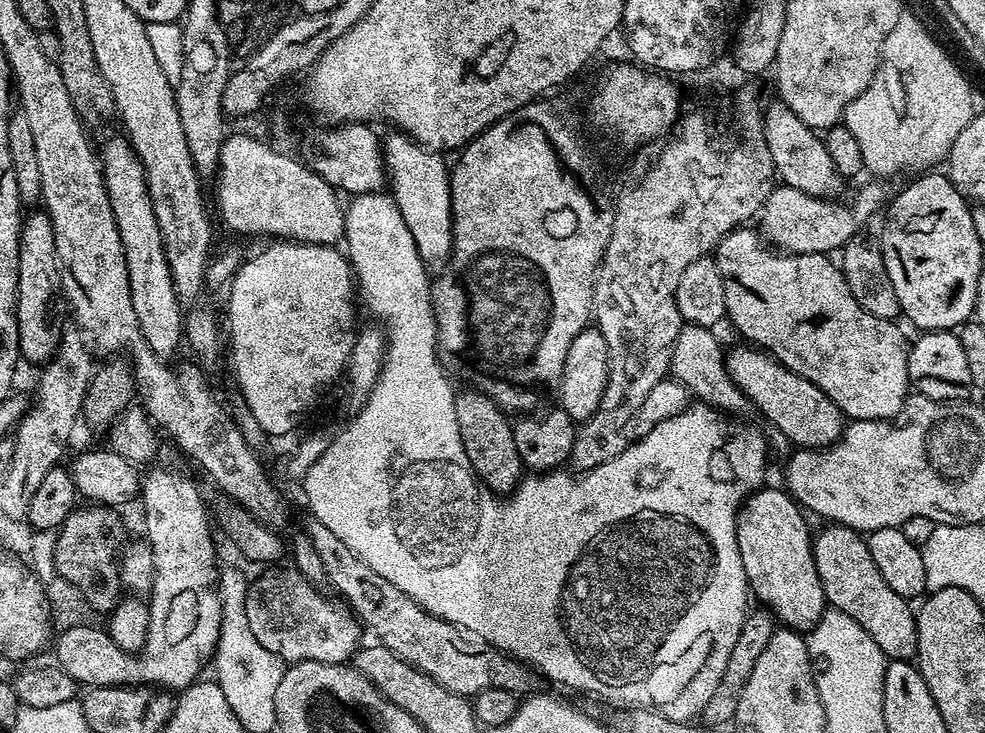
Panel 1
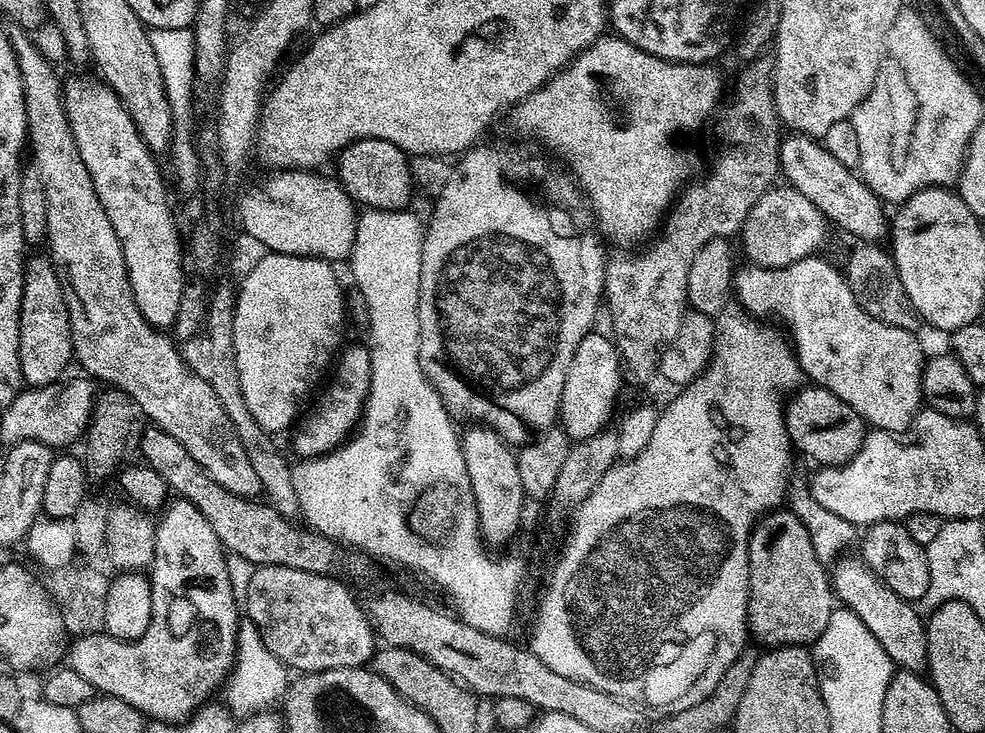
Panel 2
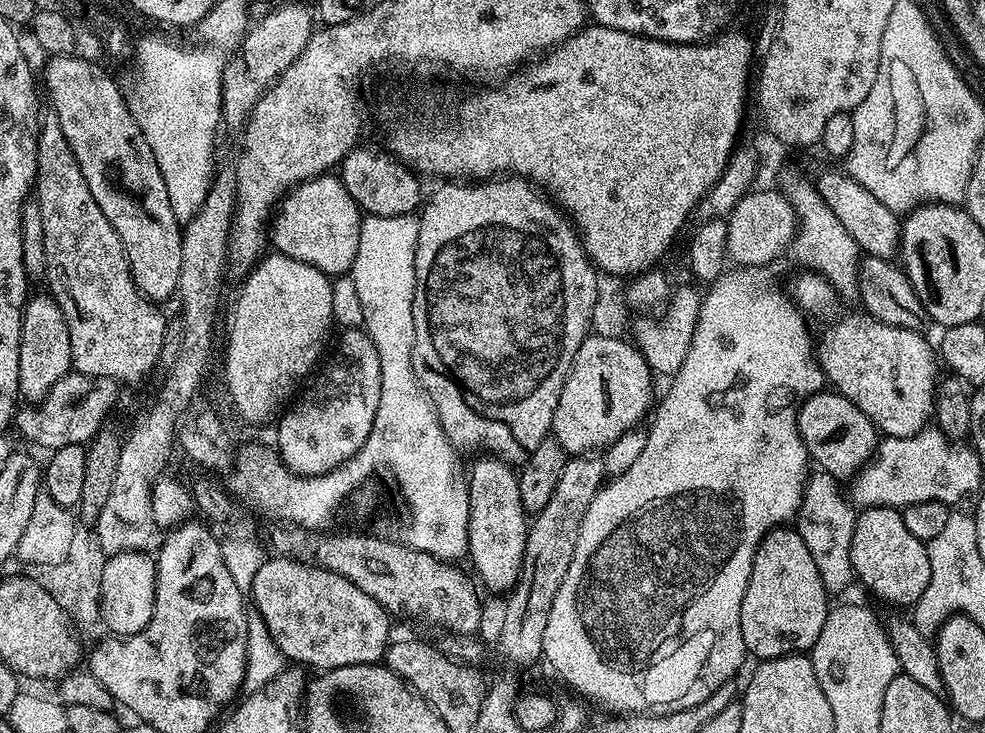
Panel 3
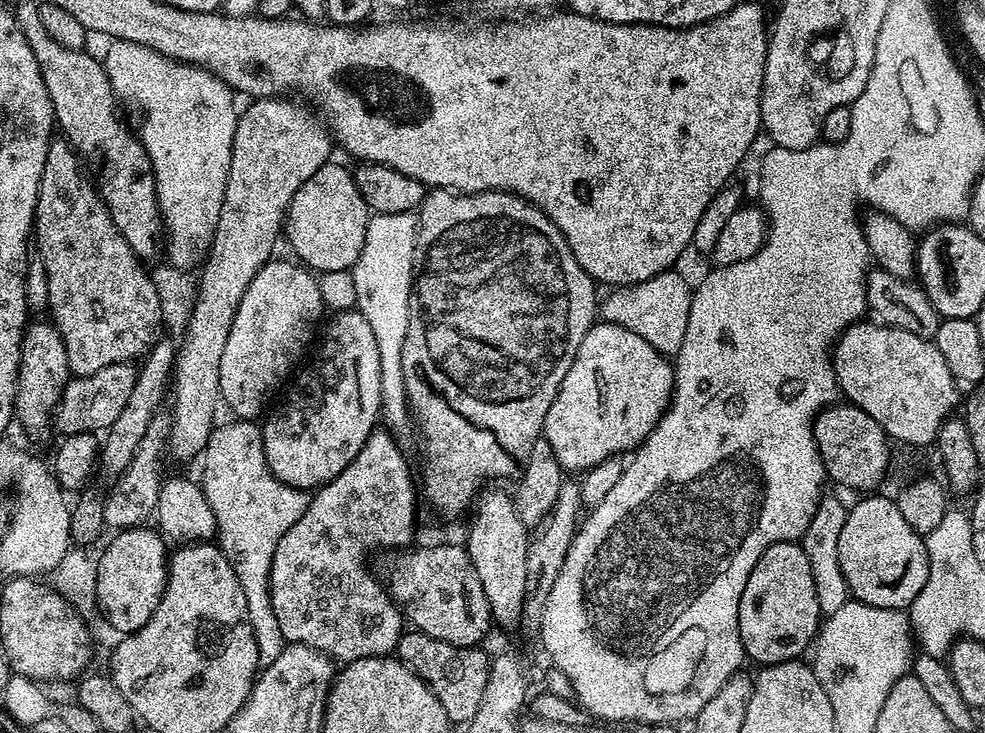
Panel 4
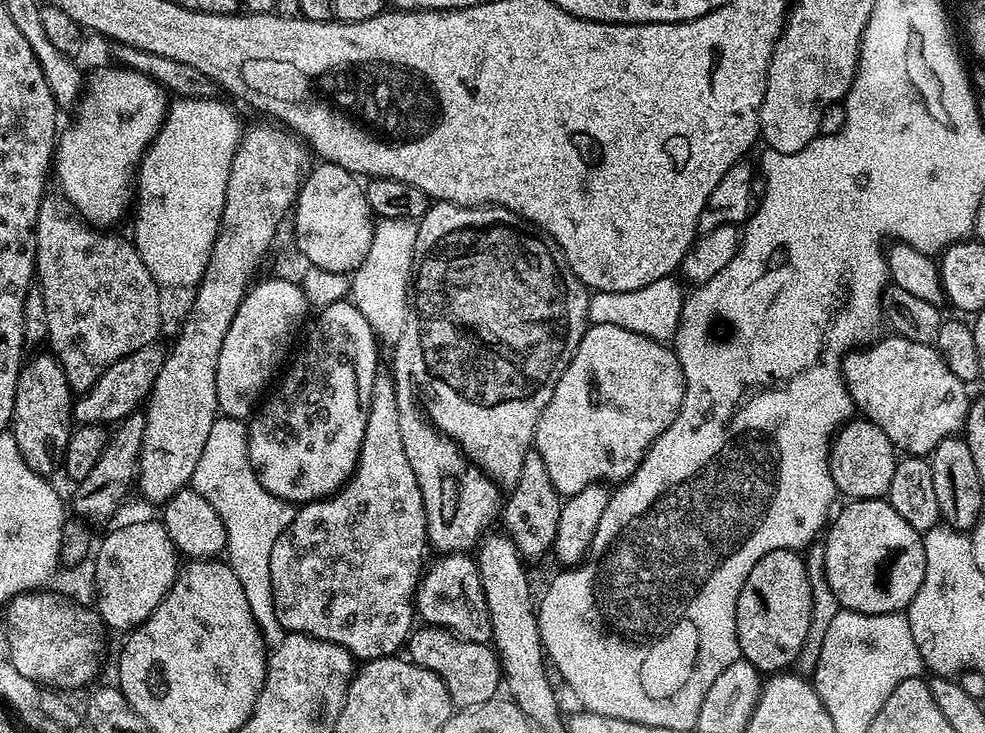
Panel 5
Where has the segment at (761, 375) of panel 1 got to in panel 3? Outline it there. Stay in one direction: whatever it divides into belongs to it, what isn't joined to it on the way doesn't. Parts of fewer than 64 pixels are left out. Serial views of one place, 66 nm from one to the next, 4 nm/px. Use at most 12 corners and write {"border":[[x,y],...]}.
{"border":[[821,390],[796,414],[811,463],[851,481],[876,452],[876,424]]}

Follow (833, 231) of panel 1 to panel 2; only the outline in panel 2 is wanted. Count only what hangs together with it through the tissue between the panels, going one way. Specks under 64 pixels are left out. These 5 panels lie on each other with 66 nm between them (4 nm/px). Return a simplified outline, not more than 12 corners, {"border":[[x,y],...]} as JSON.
{"border":[[769,188],[741,228],[753,267],[820,250],[827,219],[796,188]]}

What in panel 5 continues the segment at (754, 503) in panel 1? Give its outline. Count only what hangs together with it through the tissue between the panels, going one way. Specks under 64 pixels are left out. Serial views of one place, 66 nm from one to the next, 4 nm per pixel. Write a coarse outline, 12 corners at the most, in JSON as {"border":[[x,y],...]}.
{"border":[[770,550],[738,594],[741,657],[761,674],[810,634],[805,557]]}

